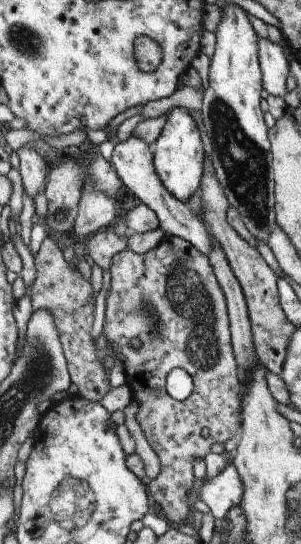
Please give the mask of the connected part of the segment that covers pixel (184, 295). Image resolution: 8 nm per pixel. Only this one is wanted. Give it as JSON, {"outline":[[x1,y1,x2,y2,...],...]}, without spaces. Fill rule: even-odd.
{"outline":[[167,235,154,250,144,254,136,254,134,250,128,249,120,251,112,257,110,265,111,286,106,298,105,323,100,340,107,353,122,364,125,383,132,392,133,401,139,404,136,420,160,461,160,474,146,484,147,494,151,502,158,503,162,508,162,515,172,526,180,526,188,523,193,510,187,500,197,482,194,461,204,460,204,456,212,452,213,444,224,444,241,430,243,391,237,376,227,302,208,257,190,242,177,236],[144,304,150,304,150,308,156,312,154,316,158,318,158,326,156,320,146,314],[132,338,140,340,140,348,132,348],[174,368,185,370,193,380,192,394,183,401,174,400,166,392,167,374],[204,428,210,431,208,438,200,435]]}

